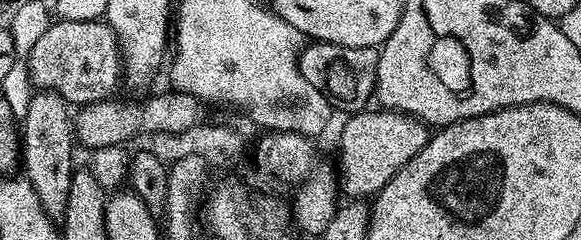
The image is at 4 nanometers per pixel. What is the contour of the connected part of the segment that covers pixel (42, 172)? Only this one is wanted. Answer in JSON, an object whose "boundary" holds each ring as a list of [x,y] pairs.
{"boundary":[[[40,90],[30,97],[28,110],[20,126],[20,154],[25,179],[40,199],[44,212],[50,220],[60,222],[67,209],[74,165],[73,121],[70,106],[61,95],[49,90]]]}

